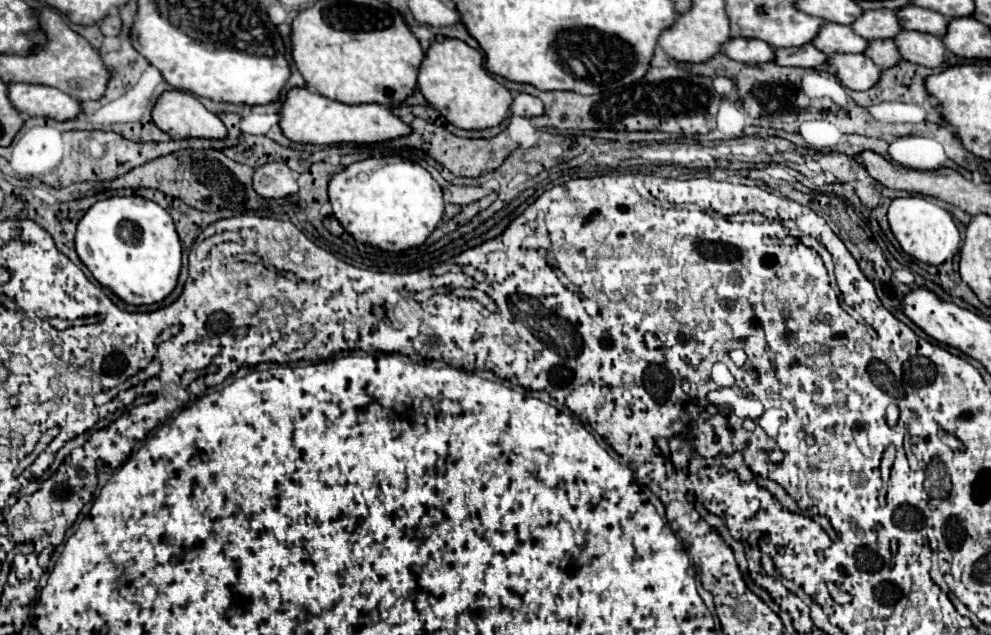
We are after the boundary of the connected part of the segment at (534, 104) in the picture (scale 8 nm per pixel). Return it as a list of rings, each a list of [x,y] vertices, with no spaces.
[[[516,94],[514,104],[510,106],[510,114],[526,116],[526,118],[542,116],[542,114],[544,114],[544,104],[542,104],[542,100],[536,98],[536,96],[530,96],[530,94]]]

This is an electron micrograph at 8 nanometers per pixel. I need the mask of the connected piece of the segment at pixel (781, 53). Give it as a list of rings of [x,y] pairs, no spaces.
[[[804,44],[802,48],[778,48],[778,60],[774,62],[782,66],[820,68],[828,64],[828,56],[820,52],[814,44]]]

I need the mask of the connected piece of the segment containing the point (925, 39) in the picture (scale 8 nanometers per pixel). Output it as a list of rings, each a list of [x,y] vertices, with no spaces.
[[[906,30],[894,40],[898,40],[898,48],[902,48],[902,58],[908,62],[922,64],[926,68],[938,68],[946,60],[946,46],[938,36]]]

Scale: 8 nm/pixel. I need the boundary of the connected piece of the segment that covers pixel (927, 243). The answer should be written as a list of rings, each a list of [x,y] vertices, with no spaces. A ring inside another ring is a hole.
[[[906,196],[906,198],[894,198],[888,208],[888,222],[890,230],[900,242],[902,250],[910,256],[914,256],[920,262],[926,264],[942,264],[950,260],[960,250],[960,232],[952,220],[952,216],[942,210],[940,206],[932,204],[930,200],[924,200],[922,196]]]

